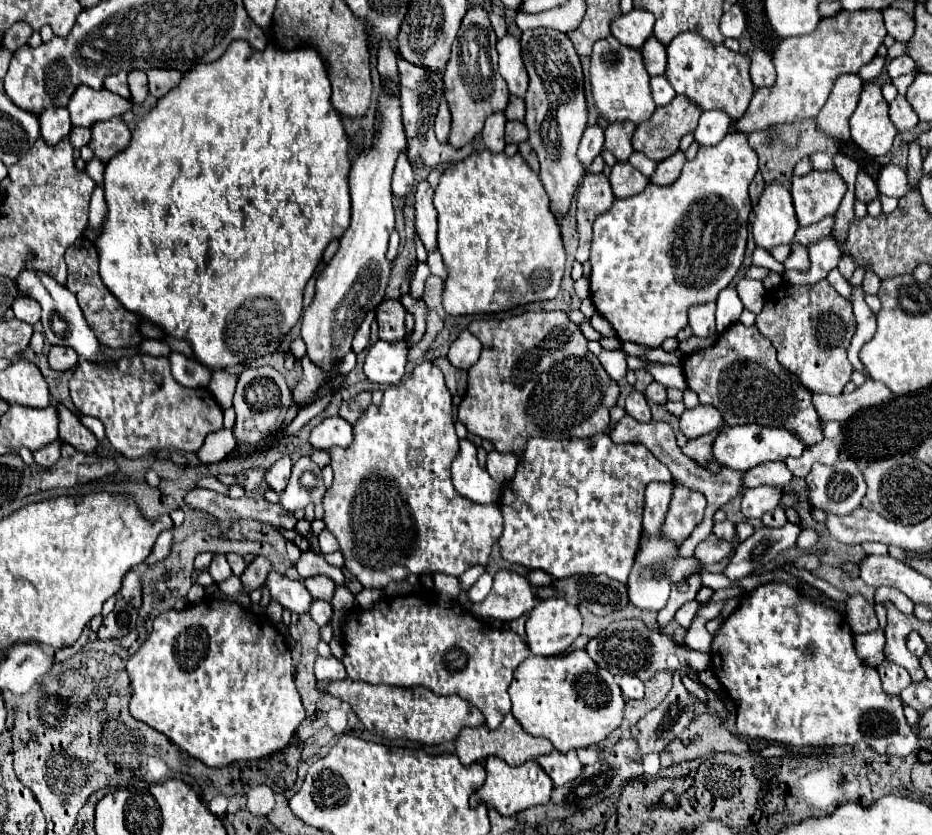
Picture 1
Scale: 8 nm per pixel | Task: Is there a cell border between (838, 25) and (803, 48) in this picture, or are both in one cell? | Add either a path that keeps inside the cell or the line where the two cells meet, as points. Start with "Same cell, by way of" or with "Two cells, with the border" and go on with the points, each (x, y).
Same cell, by way of (820, 36)

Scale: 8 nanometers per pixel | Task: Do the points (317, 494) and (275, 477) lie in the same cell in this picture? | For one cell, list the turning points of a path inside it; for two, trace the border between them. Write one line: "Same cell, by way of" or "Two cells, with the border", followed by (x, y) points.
Two cells, with the border (279, 494), (283, 491), (283, 488), (286, 488), (287, 480), (290, 478), (291, 468), (294, 462)

